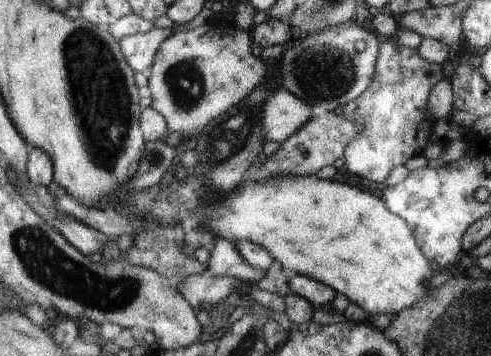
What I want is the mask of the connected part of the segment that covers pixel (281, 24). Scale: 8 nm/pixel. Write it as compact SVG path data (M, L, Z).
M266 17L264 22L250 28L251 42L260 48L280 44L285 47L292 41L293 29L287 20Z

